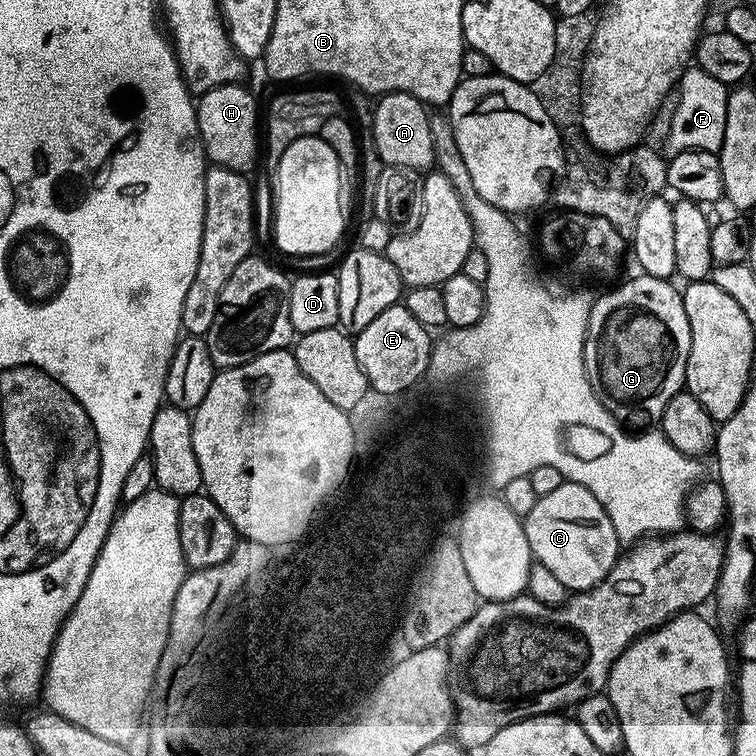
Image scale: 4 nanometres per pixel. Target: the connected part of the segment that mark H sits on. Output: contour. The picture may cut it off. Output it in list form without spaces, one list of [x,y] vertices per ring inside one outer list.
[[[240,82],[223,84],[203,93],[196,104],[196,121],[205,157],[215,167],[247,173],[248,167],[256,160],[258,116],[256,120],[255,98],[242,85]]]

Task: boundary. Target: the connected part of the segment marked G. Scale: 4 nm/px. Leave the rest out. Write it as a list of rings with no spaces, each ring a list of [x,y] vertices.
[[[645,274],[637,275],[633,280],[628,280],[625,284],[618,285],[613,292],[608,292],[605,296],[600,297],[597,295],[593,299],[590,318],[588,319],[587,338],[584,339],[583,362],[586,366],[588,379],[592,381],[592,387],[596,389],[600,399],[604,401],[604,405],[612,411],[613,418],[619,420],[621,424],[629,429],[644,430],[660,421],[662,414],[666,410],[666,402],[670,402],[670,398],[674,398],[674,394],[678,394],[684,388],[686,362],[690,354],[690,322],[686,318],[686,306],[679,287],[675,288],[672,285],[674,283],[669,282],[667,279]]]

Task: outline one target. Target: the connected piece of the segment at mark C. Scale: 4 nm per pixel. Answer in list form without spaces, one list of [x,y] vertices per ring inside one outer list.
[[[565,482],[551,494],[538,496],[534,510],[523,517],[522,523],[533,561],[546,566],[546,570],[550,570],[550,574],[572,594],[588,592],[598,586],[622,555],[614,522],[610,522],[606,510],[602,510],[602,502],[581,484]]]

